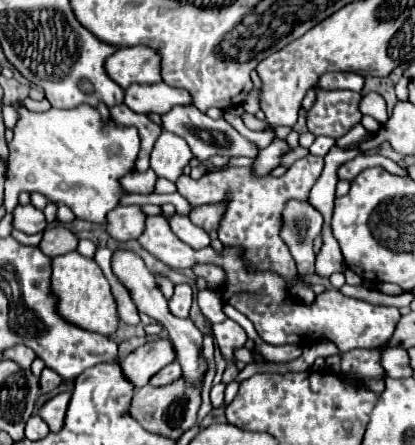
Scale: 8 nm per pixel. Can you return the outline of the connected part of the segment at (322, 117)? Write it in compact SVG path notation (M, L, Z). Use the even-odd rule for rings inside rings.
M315 87L317 101L307 111L307 129L313 135L327 135L333 139L343 137L351 127L361 123L359 99L361 93L347 89L321 89Z

